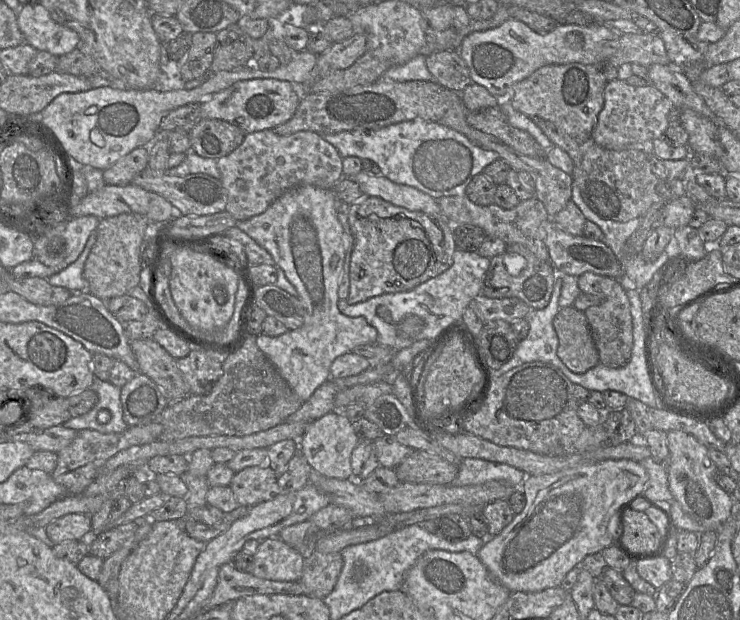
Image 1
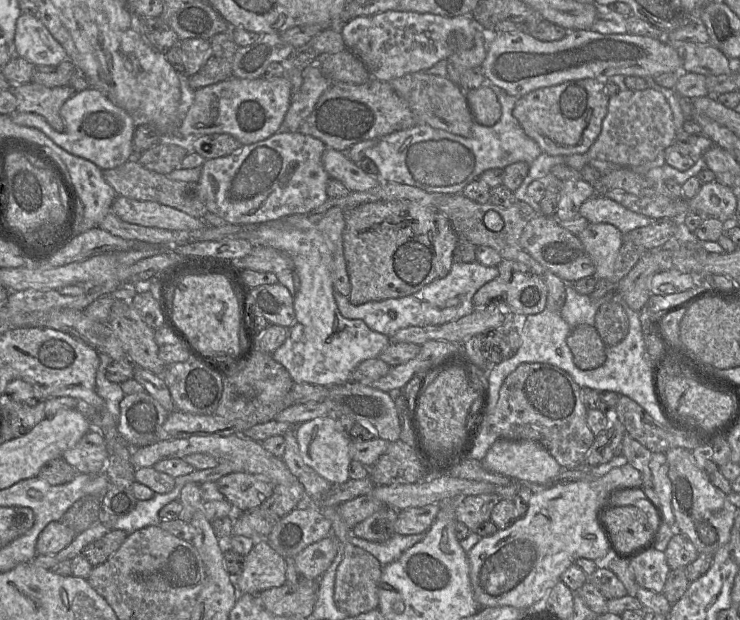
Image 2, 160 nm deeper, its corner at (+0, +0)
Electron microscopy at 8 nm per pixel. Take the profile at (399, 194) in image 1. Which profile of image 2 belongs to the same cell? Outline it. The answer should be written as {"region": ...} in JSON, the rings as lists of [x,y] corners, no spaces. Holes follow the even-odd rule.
{"region":[[[327,147],[322,163],[330,178],[341,181],[351,192],[365,192],[382,183],[379,176],[372,176],[353,162],[346,152]]]}

